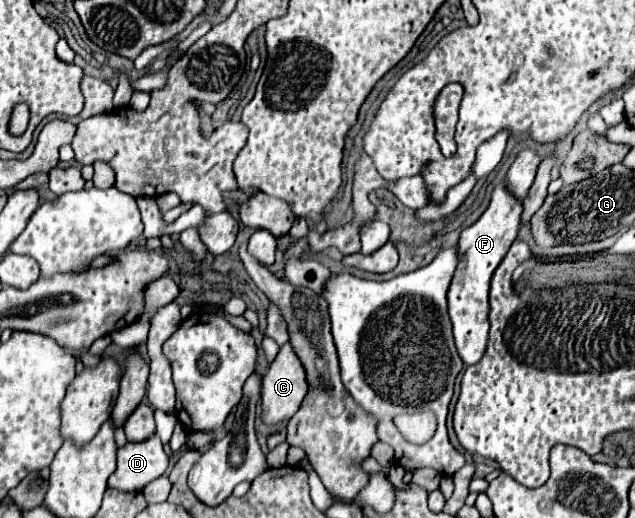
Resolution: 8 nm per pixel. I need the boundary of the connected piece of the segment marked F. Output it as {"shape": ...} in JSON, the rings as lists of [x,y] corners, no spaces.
{"shape":[[[499,184],[493,190],[489,208],[481,214],[481,218],[475,224],[465,228],[459,236],[459,244],[457,244],[459,264],[457,264],[455,276],[447,292],[447,302],[449,302],[449,318],[453,324],[455,346],[465,366],[477,364],[485,352],[487,332],[489,332],[489,320],[487,320],[489,282],[491,282],[495,268],[499,266],[499,262],[503,260],[511,242],[517,236],[519,222],[521,222],[521,210],[523,210],[521,202],[505,190],[505,184]]]}

